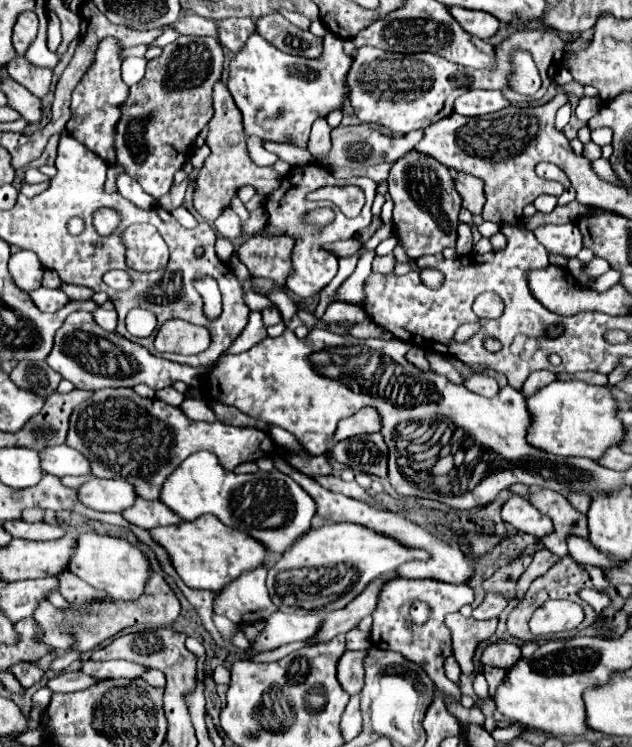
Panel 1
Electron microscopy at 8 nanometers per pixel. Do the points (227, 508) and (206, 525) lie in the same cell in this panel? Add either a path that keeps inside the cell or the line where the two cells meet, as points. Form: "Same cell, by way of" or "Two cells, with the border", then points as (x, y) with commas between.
Two cells, with the border (182, 521), (193, 521), (198, 517), (212, 514), (217, 516), (219, 520), (222, 520), (223, 524), (231, 525), (255, 537)

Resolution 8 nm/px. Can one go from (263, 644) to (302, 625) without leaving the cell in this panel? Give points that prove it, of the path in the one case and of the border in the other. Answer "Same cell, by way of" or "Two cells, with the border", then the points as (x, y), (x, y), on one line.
Same cell, by way of (280, 636)

